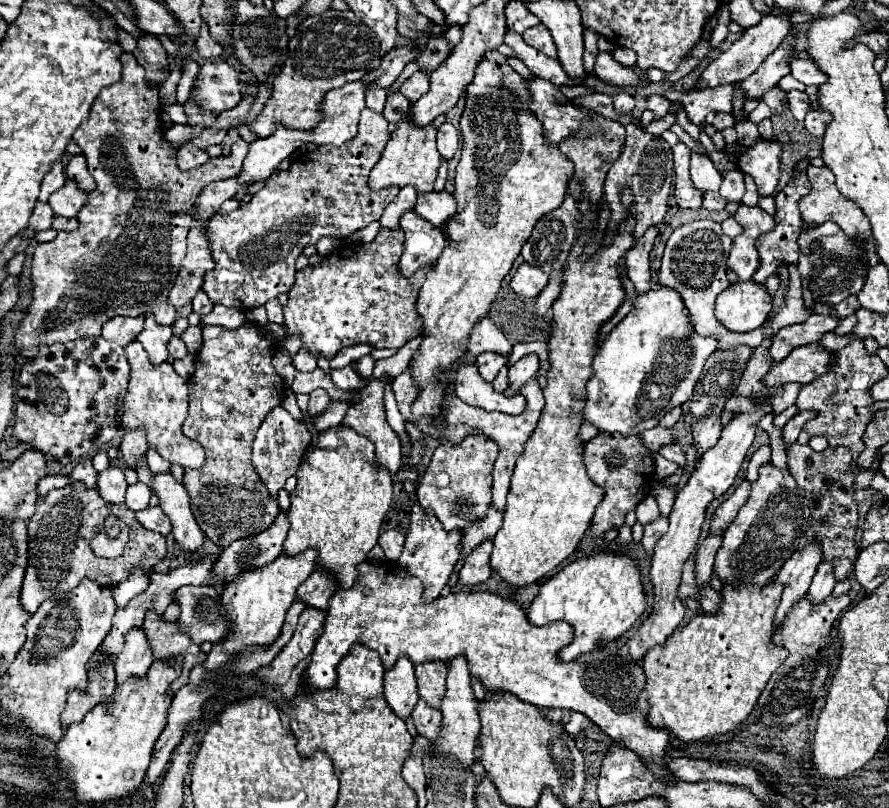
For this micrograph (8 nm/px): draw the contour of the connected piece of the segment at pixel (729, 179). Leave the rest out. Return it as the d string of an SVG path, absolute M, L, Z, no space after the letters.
M729 170L723 174L723 184L719 188L719 194L727 198L729 202L739 202L745 194L745 184L743 184L743 172L741 170Z

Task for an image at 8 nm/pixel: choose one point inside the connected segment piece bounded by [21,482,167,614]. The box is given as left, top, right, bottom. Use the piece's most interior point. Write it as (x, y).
(60, 531)

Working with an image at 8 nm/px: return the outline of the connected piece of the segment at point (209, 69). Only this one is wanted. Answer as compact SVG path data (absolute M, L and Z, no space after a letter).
M207 60L197 74L195 100L203 110L223 112L235 108L243 98L243 84L237 70L221 60Z

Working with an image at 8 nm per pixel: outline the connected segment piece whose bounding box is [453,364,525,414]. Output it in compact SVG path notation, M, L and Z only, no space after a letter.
M461 364L453 376L455 394L471 406L479 406L483 410L499 410L505 414L521 414L525 410L525 398L505 396L493 390L489 382L485 382L475 364Z

